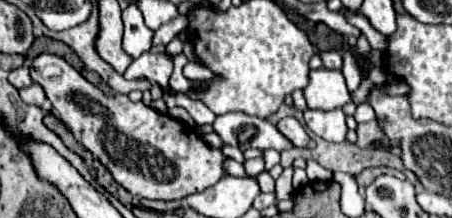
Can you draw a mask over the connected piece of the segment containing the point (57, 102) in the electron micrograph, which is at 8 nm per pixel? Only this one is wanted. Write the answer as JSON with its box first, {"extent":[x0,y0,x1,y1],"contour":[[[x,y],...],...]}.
{"extent":[31,53,223,201],"contour":[[[43,53],[31,63],[31,79],[43,87],[47,99],[53,105],[53,115],[57,115],[73,133],[81,145],[93,153],[113,175],[113,179],[125,187],[131,195],[145,199],[161,199],[173,201],[183,199],[191,193],[199,193],[211,185],[215,185],[223,177],[223,153],[219,149],[211,149],[189,125],[169,117],[167,113],[159,113],[143,101],[133,103],[127,95],[107,97],[101,89],[91,85],[81,73],[77,73],[63,57]]]}

